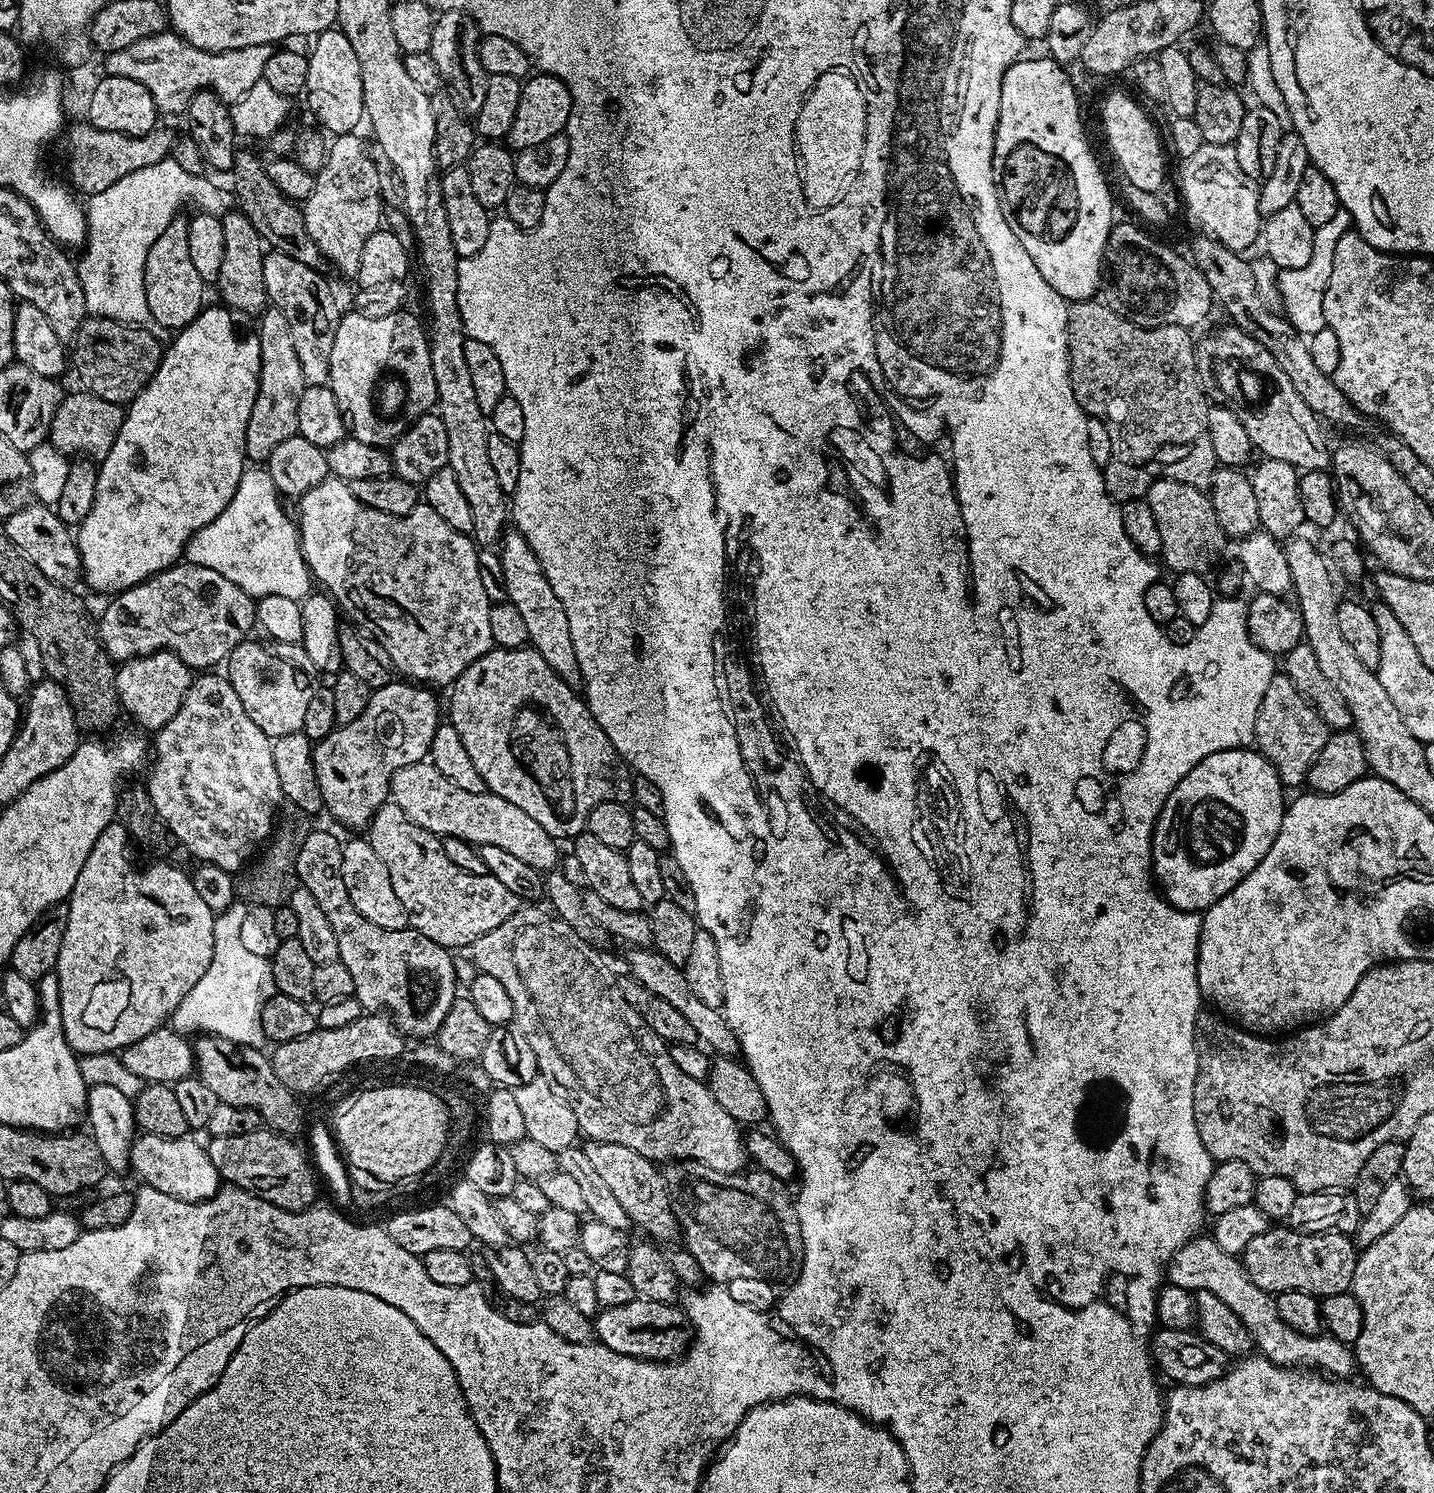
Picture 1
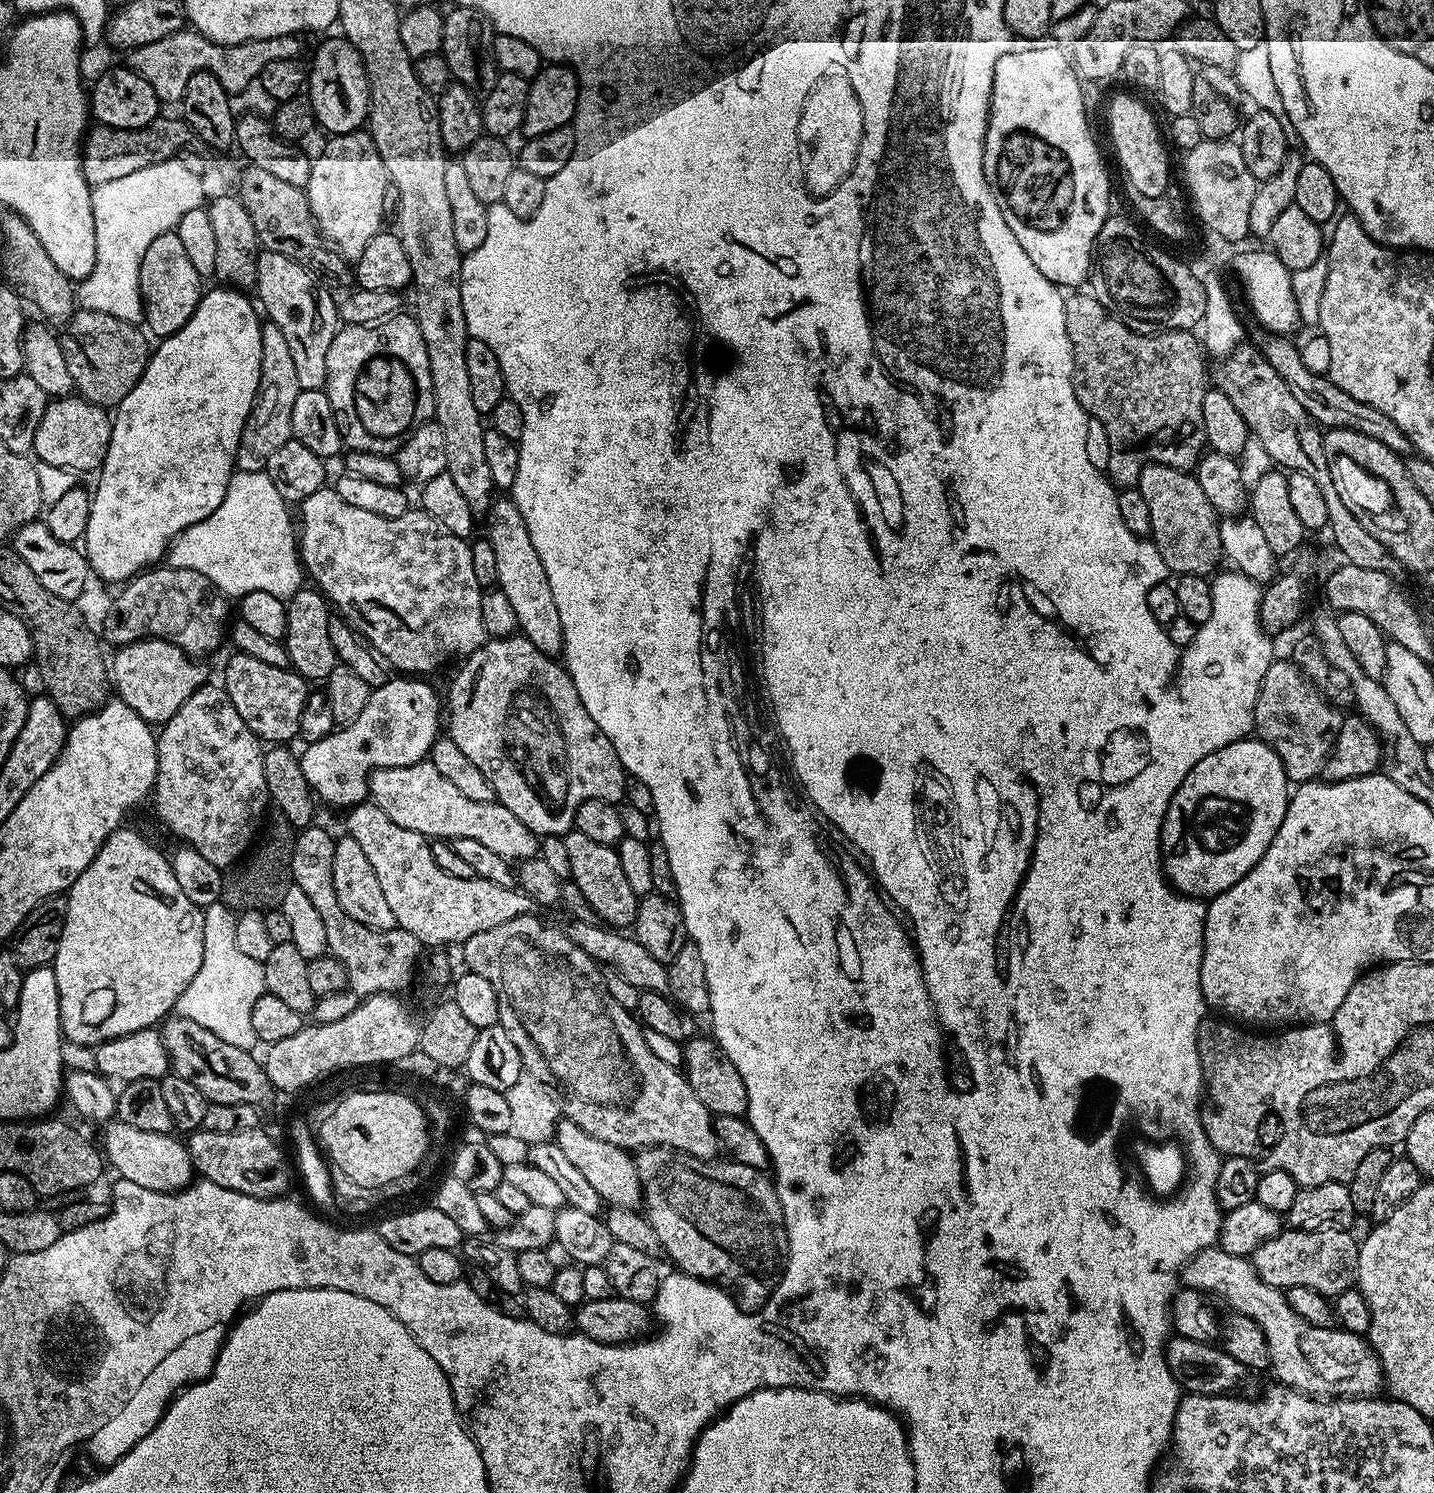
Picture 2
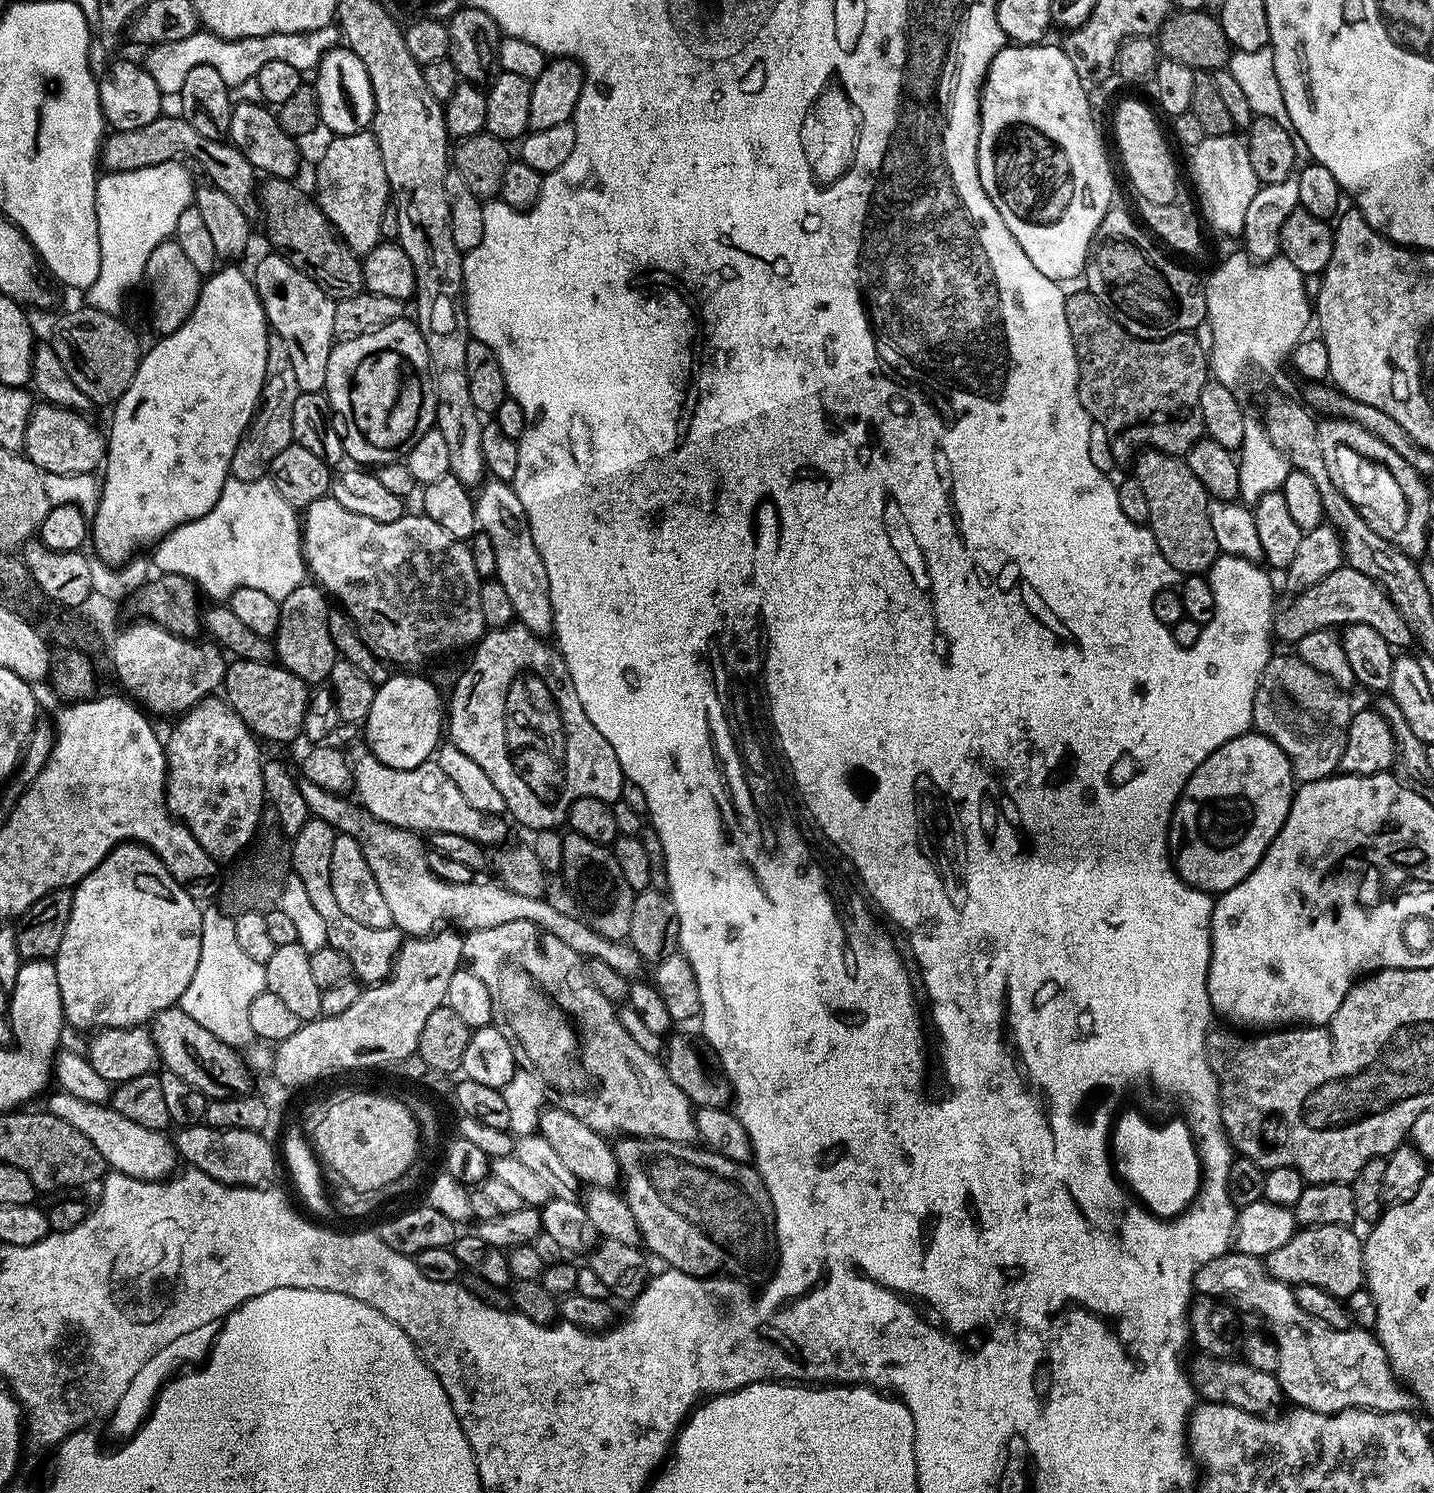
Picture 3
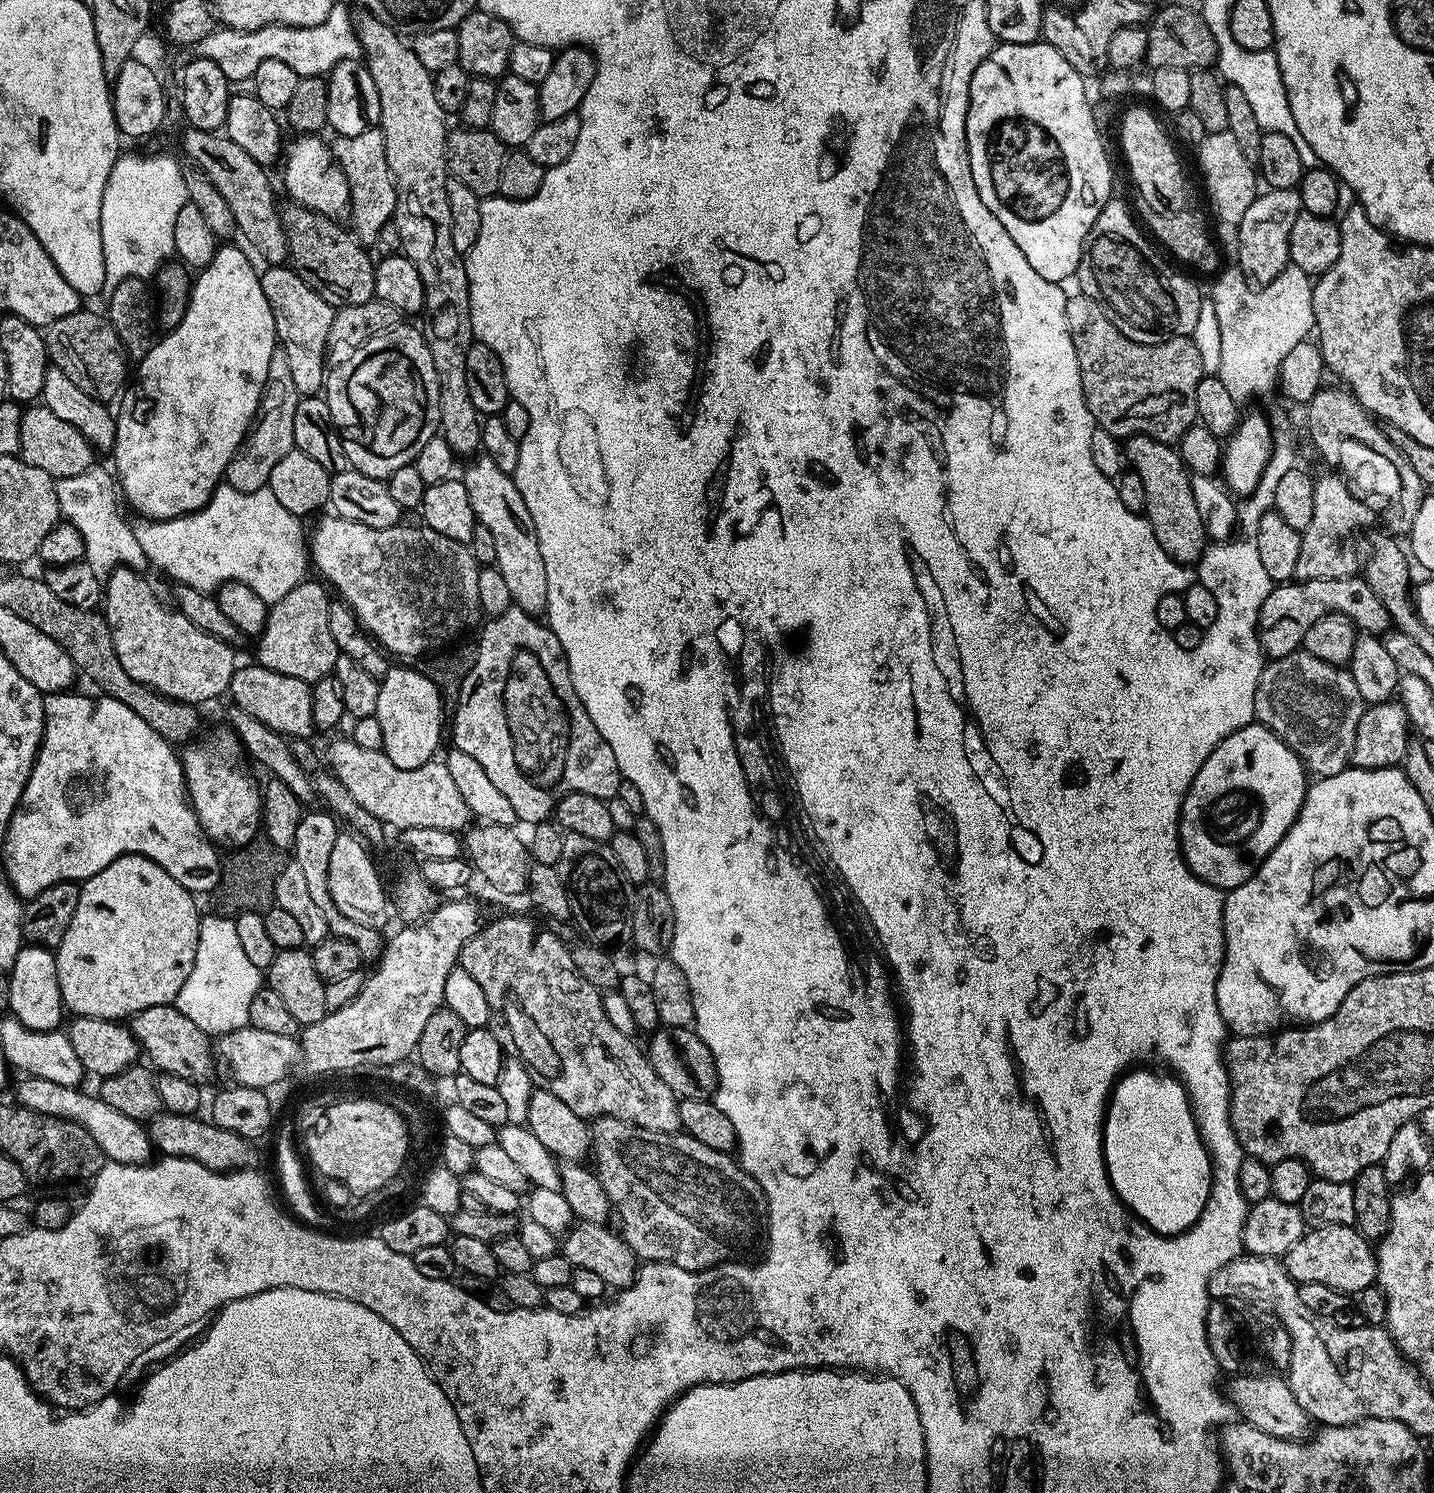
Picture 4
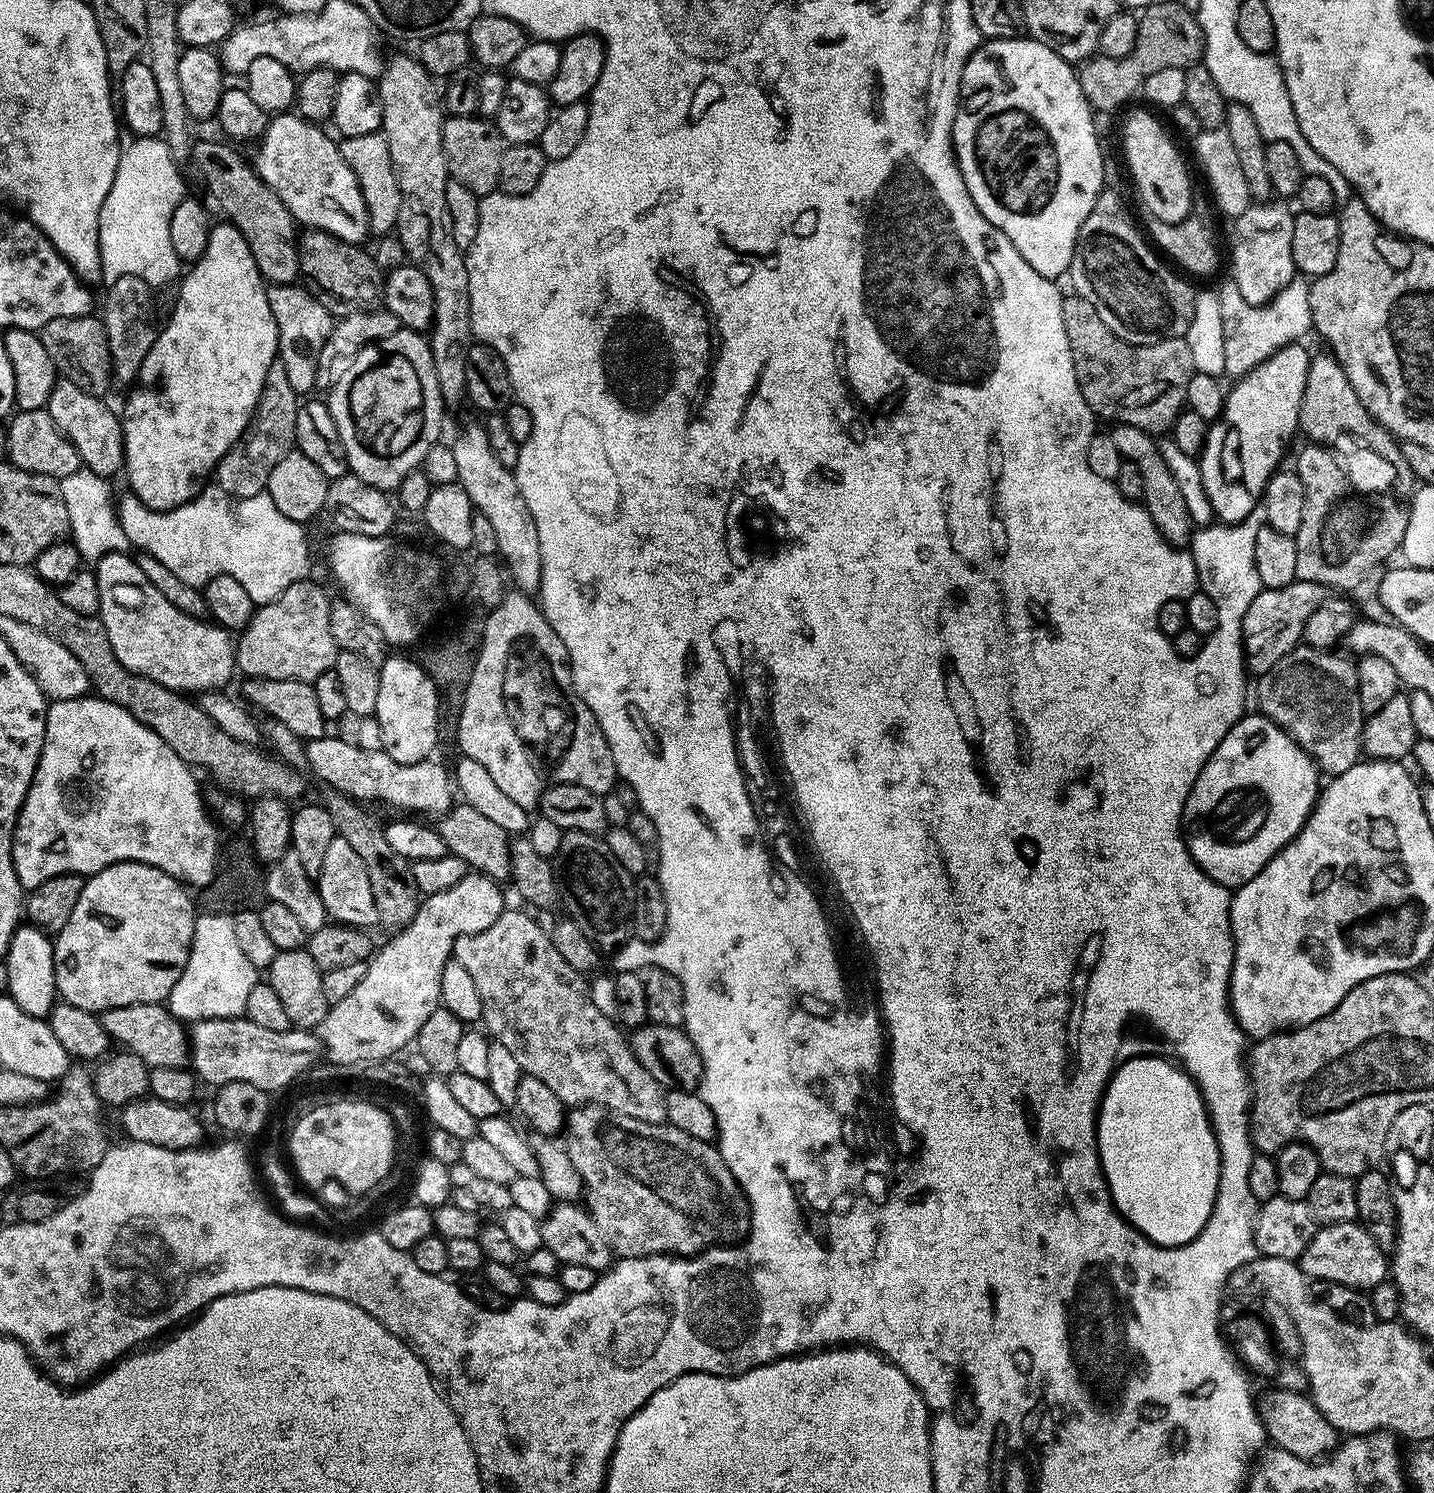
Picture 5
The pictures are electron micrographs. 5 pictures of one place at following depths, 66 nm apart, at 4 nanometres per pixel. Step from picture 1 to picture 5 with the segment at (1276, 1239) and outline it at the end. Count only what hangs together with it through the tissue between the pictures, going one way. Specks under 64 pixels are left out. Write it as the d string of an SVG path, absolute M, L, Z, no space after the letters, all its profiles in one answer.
M1342 1222L1317 1227L1310 1246L1300 1255L1299 1266L1309 1281L1342 1282L1342 1286L1370 1290L1389 1275L1390 1260L1385 1249L1370 1238L1359 1222Z

